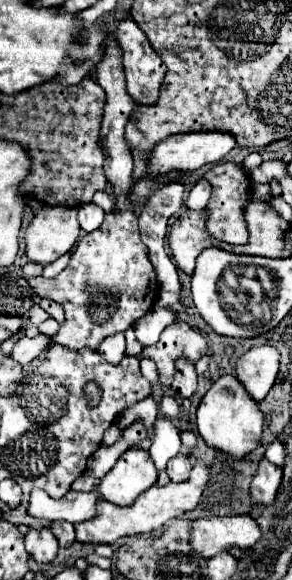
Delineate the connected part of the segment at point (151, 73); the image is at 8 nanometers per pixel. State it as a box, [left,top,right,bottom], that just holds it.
[116,19,166,105]

